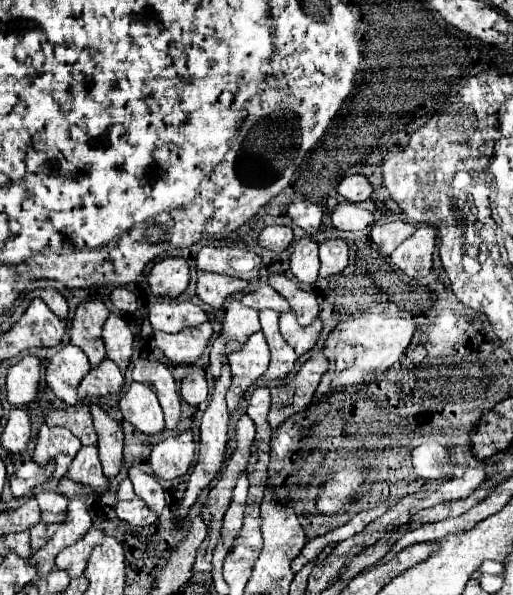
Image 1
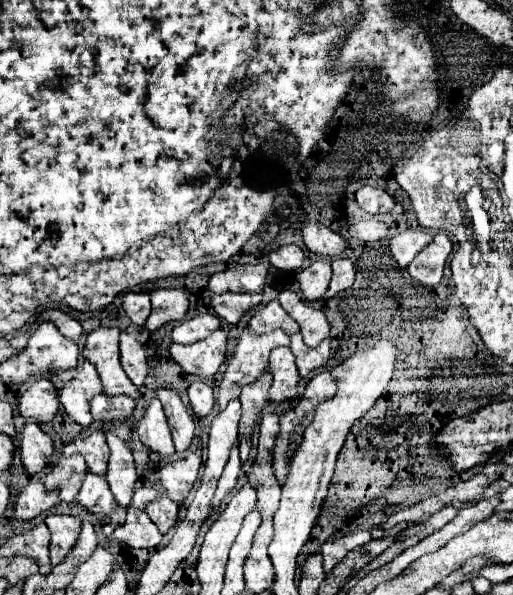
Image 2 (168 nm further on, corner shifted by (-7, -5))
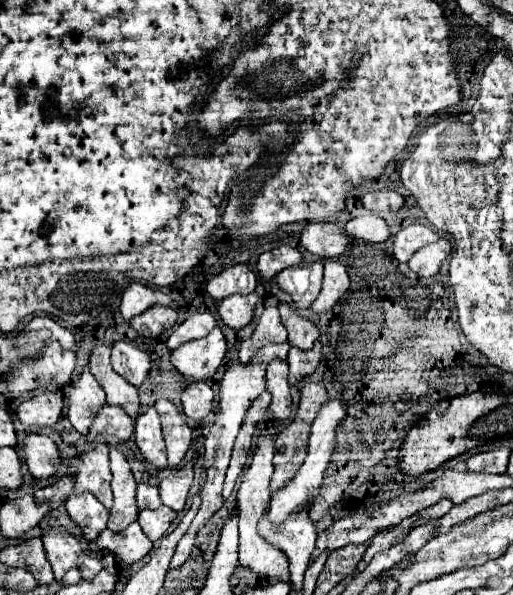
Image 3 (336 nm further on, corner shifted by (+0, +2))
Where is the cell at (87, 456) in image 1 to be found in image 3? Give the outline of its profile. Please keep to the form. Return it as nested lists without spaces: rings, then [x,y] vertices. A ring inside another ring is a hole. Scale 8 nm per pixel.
[[[72,491],[66,499],[66,511],[72,521],[82,527],[88,541],[94,541],[106,529],[110,517],[110,511],[92,493]]]

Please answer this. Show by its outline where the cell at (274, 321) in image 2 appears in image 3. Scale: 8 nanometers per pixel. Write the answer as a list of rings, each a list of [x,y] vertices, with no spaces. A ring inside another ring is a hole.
[[[264,307],[254,333],[242,341],[240,349],[238,349],[238,357],[244,361],[250,361],[250,357],[254,357],[256,349],[260,349],[260,345],[268,345],[268,343],[280,343],[286,341],[288,331],[284,327],[284,323],[280,321],[280,313],[278,307]]]

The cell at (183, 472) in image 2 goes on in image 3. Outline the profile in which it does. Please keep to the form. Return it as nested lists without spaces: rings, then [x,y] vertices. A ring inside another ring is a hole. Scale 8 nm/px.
[[[186,463],[182,469],[174,469],[166,479],[160,481],[162,503],[172,507],[174,511],[182,511],[190,485],[192,485],[192,479],[194,479],[192,463]]]

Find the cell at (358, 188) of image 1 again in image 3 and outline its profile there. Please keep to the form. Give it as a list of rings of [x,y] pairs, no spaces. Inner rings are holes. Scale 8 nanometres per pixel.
[[[370,191],[360,195],[360,203],[372,213],[384,213],[398,211],[404,205],[404,197],[400,197],[396,191]]]

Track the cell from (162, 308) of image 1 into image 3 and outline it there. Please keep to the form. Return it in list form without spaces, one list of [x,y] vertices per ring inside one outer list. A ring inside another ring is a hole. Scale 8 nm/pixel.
[[[210,311],[204,313],[192,313],[188,315],[188,319],[184,323],[180,323],[168,337],[168,349],[176,349],[178,345],[192,341],[192,339],[200,339],[206,337],[212,329],[216,327],[216,319],[210,315]]]

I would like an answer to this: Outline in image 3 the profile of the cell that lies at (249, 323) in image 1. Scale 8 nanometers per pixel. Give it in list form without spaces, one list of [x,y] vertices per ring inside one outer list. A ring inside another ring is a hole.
[[[288,341],[284,343],[270,343],[270,345],[264,345],[256,355],[254,359],[250,359],[248,363],[242,363],[242,361],[236,361],[232,365],[226,367],[226,373],[222,377],[222,381],[218,383],[220,387],[220,399],[218,399],[218,411],[216,411],[216,421],[214,425],[210,427],[210,433],[206,437],[206,457],[208,457],[208,477],[206,477],[206,485],[202,489],[202,505],[190,525],[190,529],[186,531],[186,535],[180,539],[178,547],[176,547],[176,553],[172,557],[172,563],[170,567],[180,567],[188,557],[190,557],[190,551],[194,547],[194,537],[196,533],[208,523],[208,519],[222,507],[222,485],[224,485],[224,475],[226,475],[226,469],[228,469],[228,463],[230,463],[230,453],[232,453],[232,443],[236,439],[236,433],[244,421],[244,413],[248,411],[248,405],[266,389],[266,381],[264,381],[264,373],[266,373],[266,365],[268,361],[272,359],[286,359],[288,355]]]

